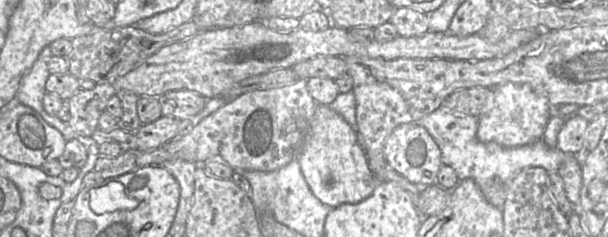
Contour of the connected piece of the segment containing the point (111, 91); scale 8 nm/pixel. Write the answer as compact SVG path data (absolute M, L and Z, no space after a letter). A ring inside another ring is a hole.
M112 82L98 83L91 90L79 89L68 99L70 127L82 137L91 137L98 129L100 115L108 100L117 94Z

